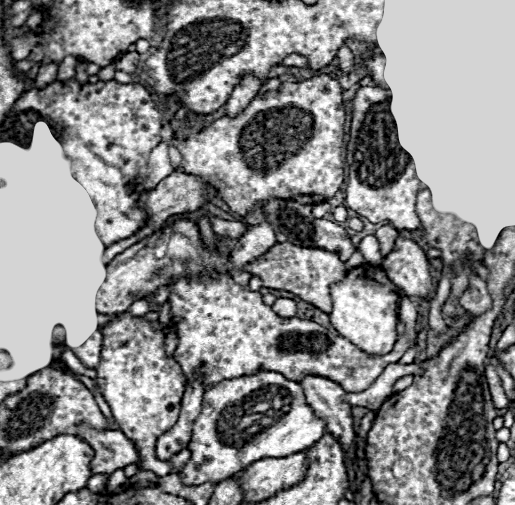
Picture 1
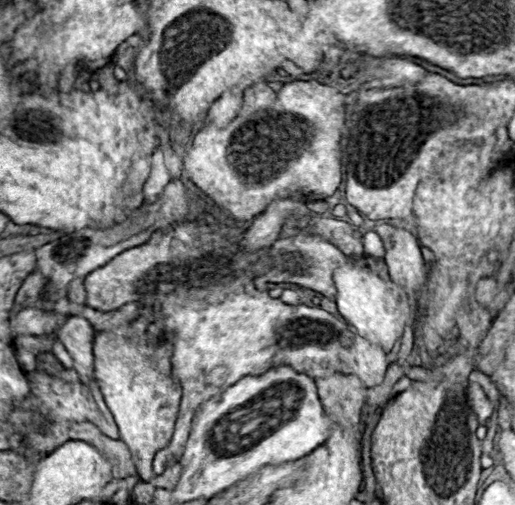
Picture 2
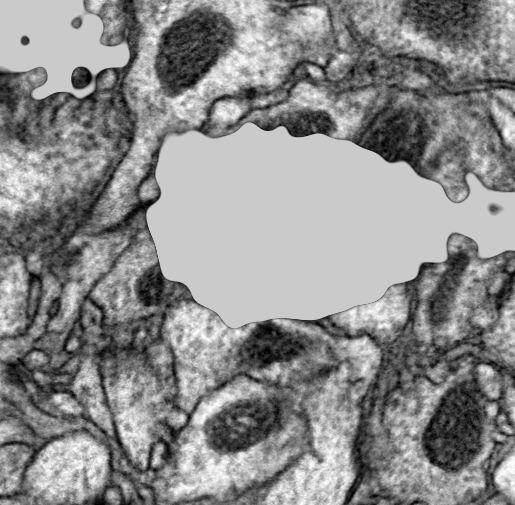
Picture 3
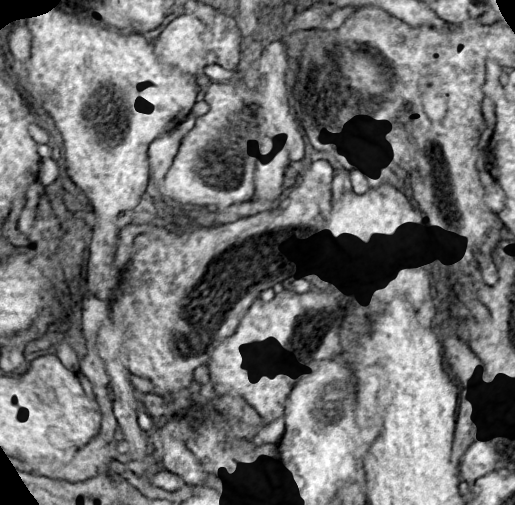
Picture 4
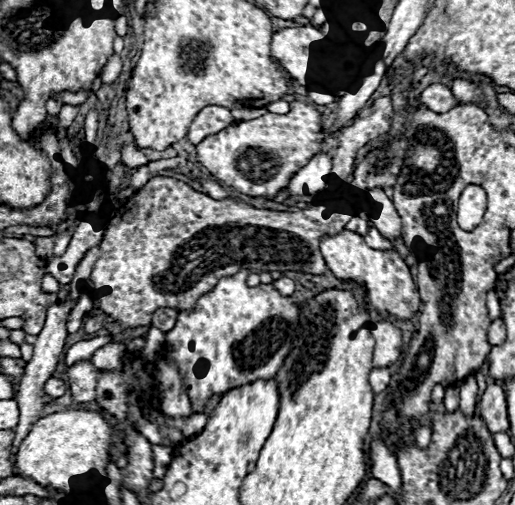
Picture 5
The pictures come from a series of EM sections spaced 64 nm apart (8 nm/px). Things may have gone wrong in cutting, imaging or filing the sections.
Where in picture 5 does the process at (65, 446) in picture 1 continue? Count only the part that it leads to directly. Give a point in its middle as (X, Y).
(61, 454)

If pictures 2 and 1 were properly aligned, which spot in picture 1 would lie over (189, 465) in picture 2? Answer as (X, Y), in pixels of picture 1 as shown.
(196, 451)

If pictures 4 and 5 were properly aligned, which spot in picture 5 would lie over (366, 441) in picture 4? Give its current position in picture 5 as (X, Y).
(258, 482)

